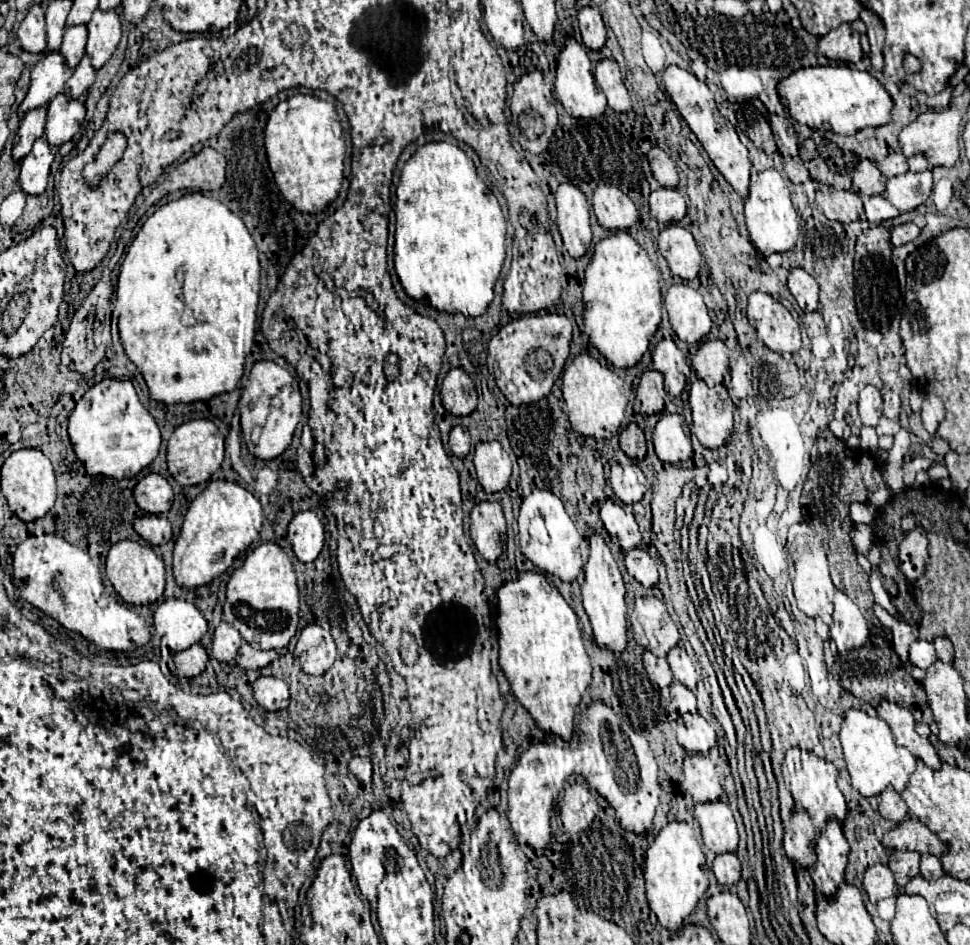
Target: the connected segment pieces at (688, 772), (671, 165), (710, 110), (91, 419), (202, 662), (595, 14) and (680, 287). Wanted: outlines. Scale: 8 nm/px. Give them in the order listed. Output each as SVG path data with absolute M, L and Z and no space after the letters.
M691 754L683 762L683 786L695 802L715 802L723 794L715 764L703 754Z
M651 148L647 154L651 162L653 176L659 180L663 188L675 188L679 178L677 178L677 164L661 150L661 148Z
M679 66L665 68L661 80L665 84L667 94L675 102L679 114L683 116L683 120L687 122L687 126L691 128L691 132L699 138L699 142L703 144L703 148L709 154L711 162L715 164L715 168L725 176L725 180L733 186L733 190L741 198L747 198L749 196L749 174L751 174L749 152L741 144L737 132L733 128L729 128L727 126L727 120L719 114L717 104L715 104L715 98L713 98L713 92L707 88L705 82L697 80L691 72L687 72L687 70L679 68Z
M105 378L93 388L85 392L85 396L77 402L75 410L69 416L69 438L75 456L79 462L85 466L87 474L91 476L107 476L121 480L127 474L135 476L139 474L145 466L149 466L161 446L161 432L153 420L153 416L145 410L145 406L139 402L139 396L129 380L115 380L115 378Z
M193 644L187 652L175 654L175 668L177 676L181 678L195 678L199 676L209 662L209 656L201 644Z
M587 6L579 10L579 28L583 44L589 50L601 50L605 46L605 26L599 14L599 8Z
M675 284L665 294L669 322L679 340L693 344L701 342L711 330L711 318L703 296L687 284Z

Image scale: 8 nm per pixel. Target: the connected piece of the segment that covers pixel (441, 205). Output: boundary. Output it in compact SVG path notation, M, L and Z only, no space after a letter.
M429 142L429 144L421 146L405 162L405 166L403 166L401 182L397 186L395 216L397 216L397 230L395 230L395 272L397 272L399 282L401 282L403 290L407 292L407 296L411 296L415 300L427 300L439 312L449 312L449 314L461 312L465 318L477 318L477 316L485 314L487 308L489 308L489 304L493 302L493 286L495 286L495 282L499 278L499 272L503 268L503 262L505 262L505 218L503 218L503 212L501 212L501 206L499 206L497 198L483 184L483 180L477 176L471 158L467 158L467 154L461 148L457 148L455 144L449 144L449 142Z

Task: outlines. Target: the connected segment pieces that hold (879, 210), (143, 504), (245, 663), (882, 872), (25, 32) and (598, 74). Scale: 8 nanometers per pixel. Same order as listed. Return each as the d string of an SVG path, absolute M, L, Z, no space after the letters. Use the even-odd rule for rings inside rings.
M867 196L867 200L863 200L865 206L865 216L869 222L883 222L883 220L891 220L897 218L901 212L885 198L885 196Z
M147 474L133 490L135 502L143 512L167 514L173 504L173 488L161 474Z
M247 642L241 644L239 648L239 654L237 654L237 666L245 668L245 670L259 670L259 668L265 668L267 664L271 664L273 660L277 660L277 652L275 650L269 650L269 652L263 652L263 650L255 650L251 648Z
M875 864L865 872L865 890L871 902L879 902L883 898L891 898L897 894L897 884L893 880L893 872L887 864Z
M33 4L17 30L17 40L25 52L39 54L47 50L45 36L45 12L39 4Z
M601 60L595 68L595 80L603 94L607 96L609 108L615 112L629 112L631 110L631 100L629 92L623 84L619 66L615 60Z

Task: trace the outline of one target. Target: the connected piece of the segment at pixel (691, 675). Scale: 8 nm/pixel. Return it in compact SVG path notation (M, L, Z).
M675 646L675 648L667 654L667 660L669 660L669 666L671 666L671 670L673 670L675 680L679 680L679 682L681 682L683 686L687 686L689 690L695 690L697 680L699 680L699 674L697 674L695 664L693 664L691 658L687 656L685 648Z

